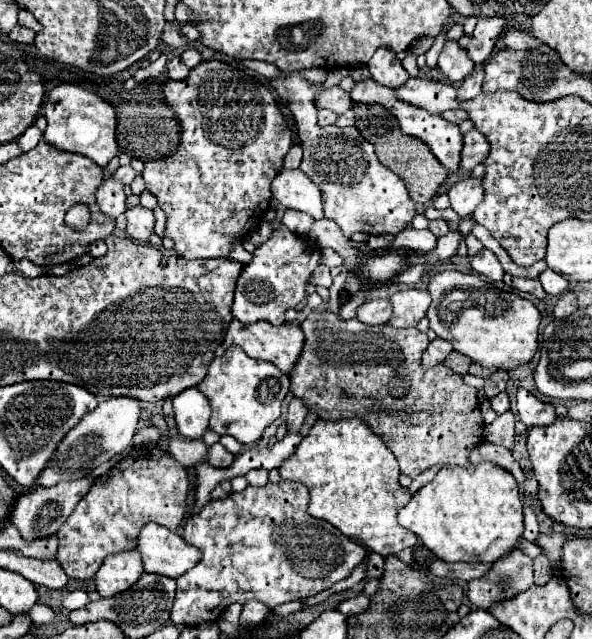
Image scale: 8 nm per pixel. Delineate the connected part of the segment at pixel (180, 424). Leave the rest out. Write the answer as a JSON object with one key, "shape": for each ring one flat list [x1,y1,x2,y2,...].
{"shape":[[187,388,181,394,173,396,173,408,177,430,181,432,181,436,191,440,203,438,211,414,209,400,197,388]]}

